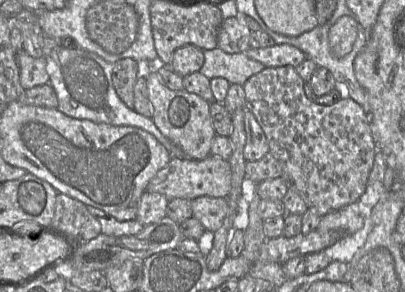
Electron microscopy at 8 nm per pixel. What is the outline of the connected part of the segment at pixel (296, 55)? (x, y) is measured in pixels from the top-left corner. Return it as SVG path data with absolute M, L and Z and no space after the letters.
M275 44L266 48L248 48L245 53L249 58L262 63L266 68L292 66L296 67L307 59L306 54L289 44Z

